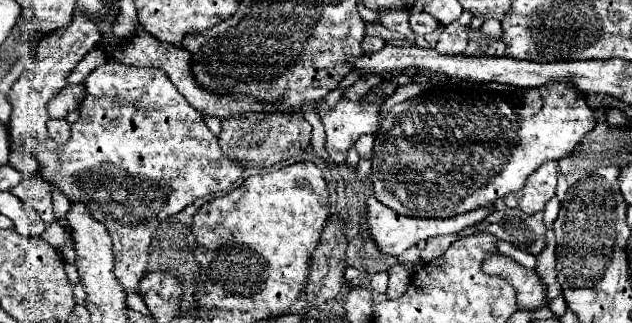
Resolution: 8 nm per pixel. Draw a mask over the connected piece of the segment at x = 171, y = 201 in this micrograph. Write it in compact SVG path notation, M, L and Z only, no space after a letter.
M107 61L91 71L85 79L85 89L87 95L79 107L81 117L71 125L71 139L63 147L57 147L53 139L49 139L43 143L25 141L23 149L35 149L43 167L43 179L53 181L69 197L69 201L85 203L91 215L107 227L113 239L113 273L125 293L133 293L145 273L149 243L157 227L167 217L183 211L195 199L229 189L241 177L243 167L221 153L217 137L209 131L201 113L185 101L161 69Z

